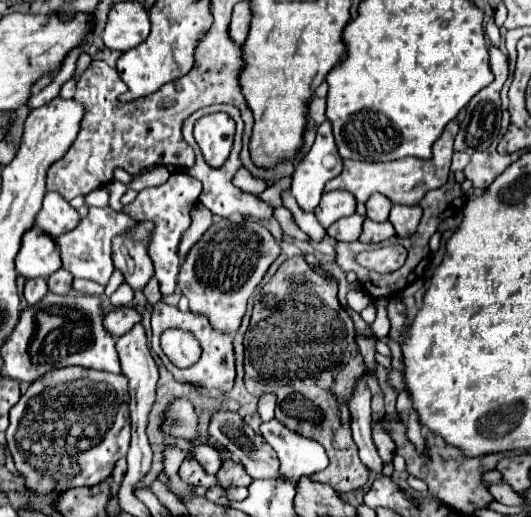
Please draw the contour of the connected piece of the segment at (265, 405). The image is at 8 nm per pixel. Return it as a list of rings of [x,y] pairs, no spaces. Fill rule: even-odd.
[[[263,394],[263,396],[259,396],[259,402],[257,402],[257,414],[261,416],[263,422],[275,418],[275,416],[273,416],[275,406],[277,406],[277,398],[275,398],[273,394]]]

